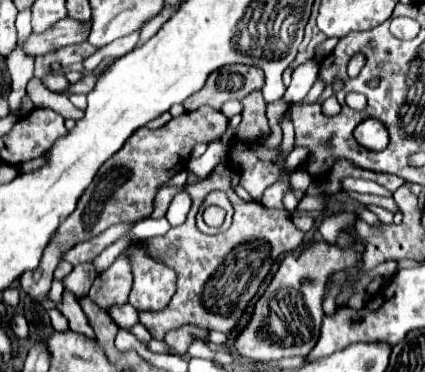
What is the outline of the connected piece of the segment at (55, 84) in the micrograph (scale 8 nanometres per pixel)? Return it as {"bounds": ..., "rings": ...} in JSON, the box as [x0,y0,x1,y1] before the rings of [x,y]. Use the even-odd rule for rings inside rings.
{"bounds":[41,75,69,91],"rings":[[[45,75],[43,79],[41,79],[41,83],[47,87],[47,89],[51,89],[51,91],[63,91],[67,85],[69,85],[69,81],[63,77],[63,75]]]}

